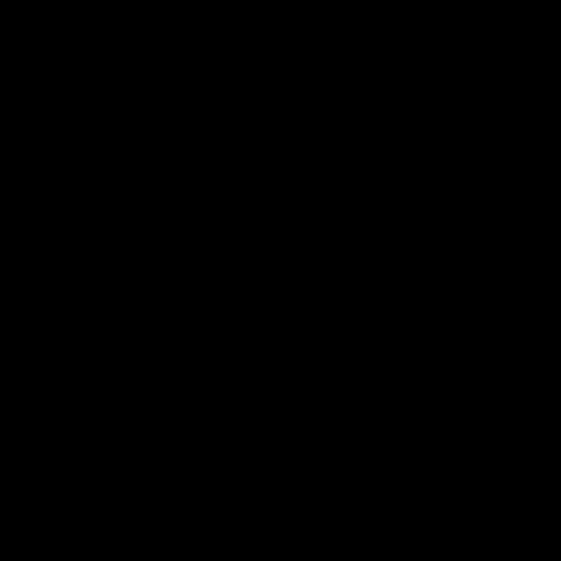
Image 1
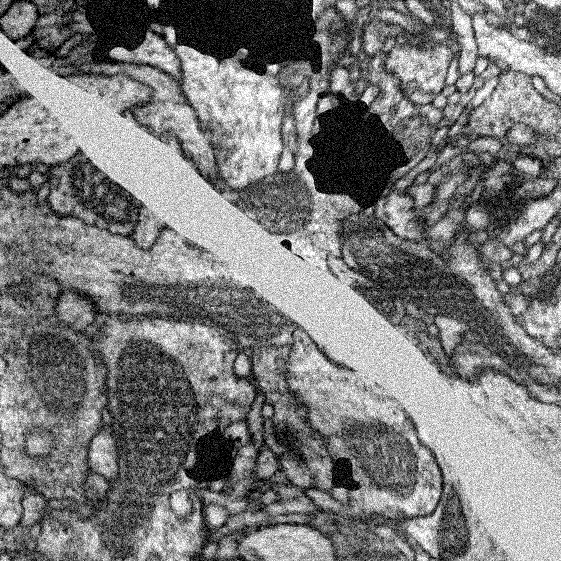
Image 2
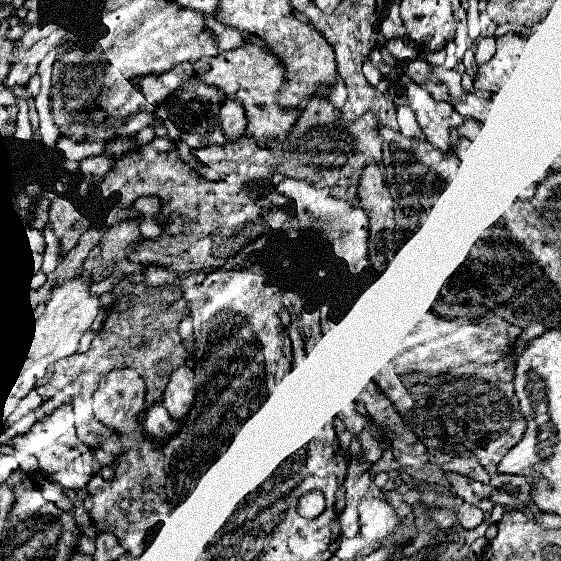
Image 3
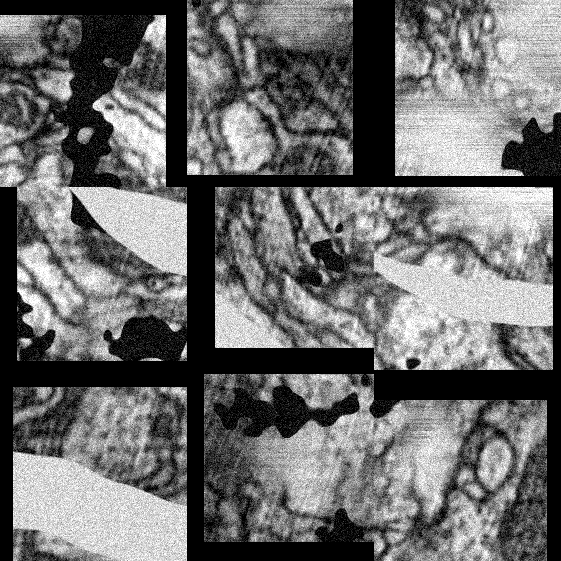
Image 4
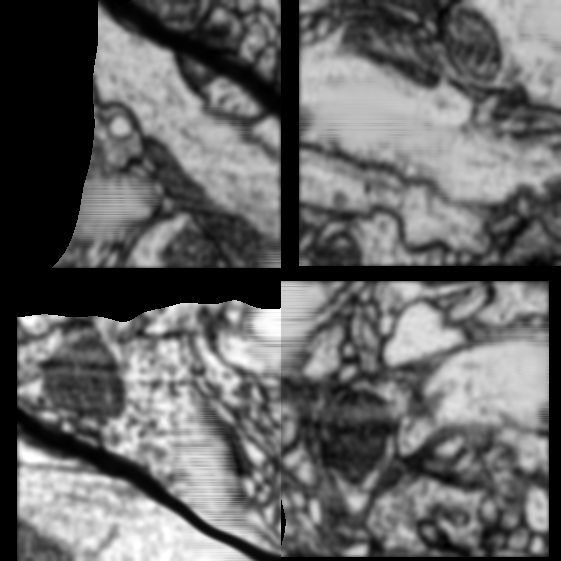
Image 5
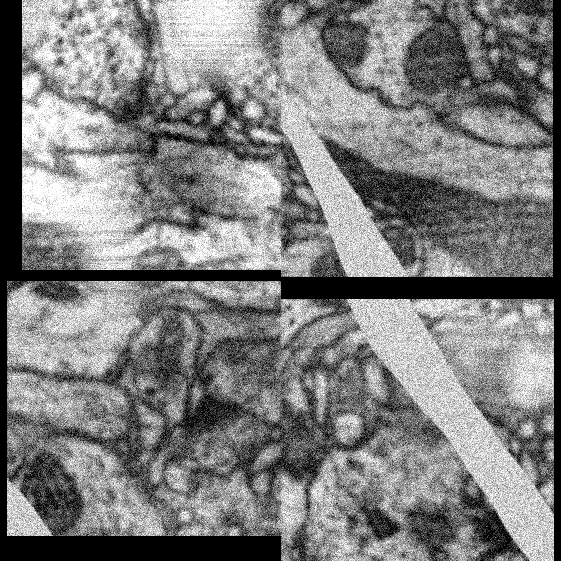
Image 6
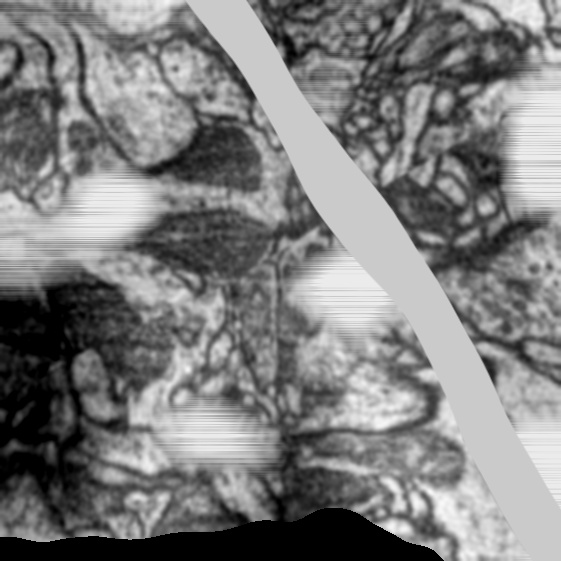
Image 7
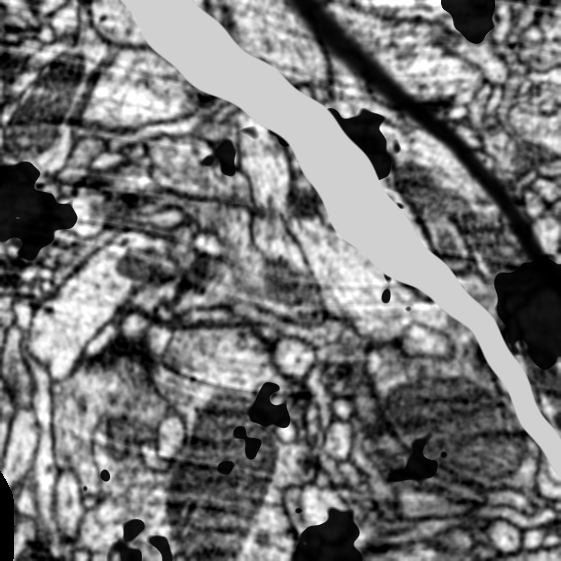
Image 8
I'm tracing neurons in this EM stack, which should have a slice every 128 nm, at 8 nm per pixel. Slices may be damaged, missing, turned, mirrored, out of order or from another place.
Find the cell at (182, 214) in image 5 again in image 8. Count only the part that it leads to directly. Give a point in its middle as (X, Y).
(60, 328)

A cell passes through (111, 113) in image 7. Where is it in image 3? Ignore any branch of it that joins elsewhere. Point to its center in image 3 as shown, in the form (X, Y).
(251, 1)

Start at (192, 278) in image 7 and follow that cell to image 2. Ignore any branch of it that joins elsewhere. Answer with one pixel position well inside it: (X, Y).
(242, 367)

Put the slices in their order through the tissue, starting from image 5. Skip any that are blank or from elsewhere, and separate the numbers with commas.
5, 6, 4, 8, 3, 2, 7

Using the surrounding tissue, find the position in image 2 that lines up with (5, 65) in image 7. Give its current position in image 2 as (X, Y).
(114, 96)

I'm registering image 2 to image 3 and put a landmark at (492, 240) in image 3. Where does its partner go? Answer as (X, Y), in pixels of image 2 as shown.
(380, 254)

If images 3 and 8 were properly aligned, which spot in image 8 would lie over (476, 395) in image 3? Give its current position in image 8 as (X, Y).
(480, 409)

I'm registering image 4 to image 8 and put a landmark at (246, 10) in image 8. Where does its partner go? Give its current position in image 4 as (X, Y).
(173, 402)

